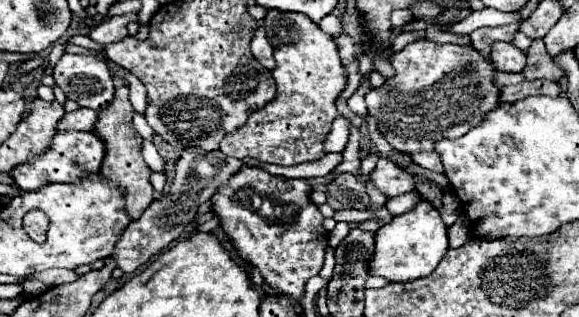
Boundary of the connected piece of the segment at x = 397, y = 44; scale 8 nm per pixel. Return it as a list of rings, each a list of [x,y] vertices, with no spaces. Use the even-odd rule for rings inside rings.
[[[412,28],[400,32],[400,34],[392,40],[392,52],[402,50],[406,44],[410,44],[414,42],[414,40],[418,40],[418,38],[426,38],[426,32],[424,32],[424,30],[412,30]]]

